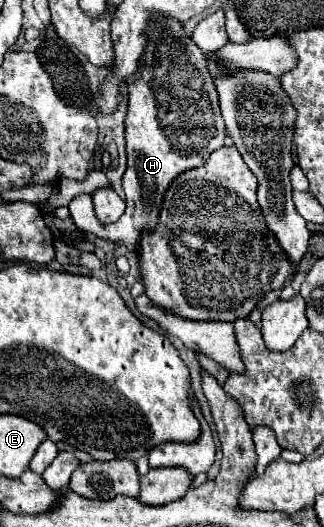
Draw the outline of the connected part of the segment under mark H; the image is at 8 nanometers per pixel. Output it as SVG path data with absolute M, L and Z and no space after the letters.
M176 20L168 22L168 30L150 34L154 38L140 60L140 70L126 82L130 94L125 119L128 168L122 182L126 202L124 218L114 224L102 224L94 214L90 194L76 196L68 206L78 230L126 246L132 252L138 252L142 234L156 228L164 194L174 178L184 174L184 170L202 166L214 150L224 146L226 138L218 94L206 68L206 56L192 38L182 32Z

